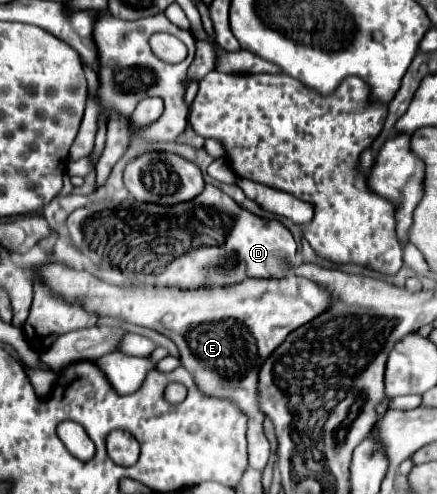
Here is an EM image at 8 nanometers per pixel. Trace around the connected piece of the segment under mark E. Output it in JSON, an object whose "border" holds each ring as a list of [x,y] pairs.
{"border":[[[47,263],[41,267],[43,279],[49,283],[49,287],[57,293],[61,293],[65,299],[77,299],[83,301],[83,305],[89,311],[95,311],[99,317],[109,315],[133,325],[149,327],[155,329],[169,339],[175,341],[181,353],[183,367],[195,377],[199,389],[205,395],[211,397],[223,397],[231,399],[241,407],[241,411],[249,417],[249,431],[247,431],[247,441],[249,441],[249,465],[257,471],[263,471],[271,453],[269,441],[265,439],[263,433],[263,415],[259,411],[257,403],[257,373],[263,361],[285,341],[285,337],[299,329],[301,325],[309,323],[311,319],[319,317],[331,303],[331,293],[319,287],[315,281],[299,277],[299,275],[289,275],[283,279],[245,279],[239,285],[233,287],[213,287],[213,289],[193,289],[193,291],[183,291],[177,287],[115,287],[109,285],[95,275],[87,271],[71,271],[69,267],[63,267],[61,263]]]}

